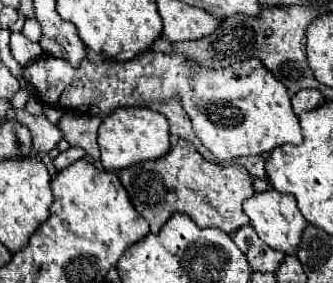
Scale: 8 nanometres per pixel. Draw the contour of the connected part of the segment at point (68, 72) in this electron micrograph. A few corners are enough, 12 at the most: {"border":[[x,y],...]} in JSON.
{"border":[[42,52],[36,100],[106,116],[178,98],[218,158],[300,144],[288,90],[260,60],[204,68]]}

